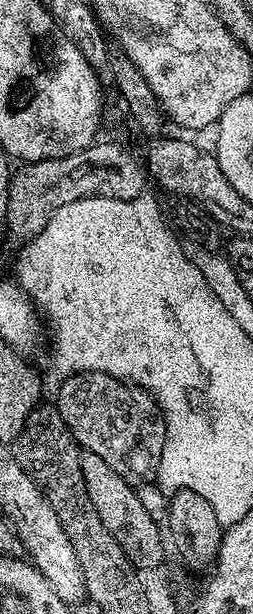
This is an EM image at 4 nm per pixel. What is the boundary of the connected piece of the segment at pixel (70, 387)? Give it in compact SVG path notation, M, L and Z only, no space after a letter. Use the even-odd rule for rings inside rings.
M75 373L58 389L56 408L68 431L85 452L100 455L116 475L131 483L158 472L160 455L166 446L166 420L154 396L138 385L121 381L107 373Z

